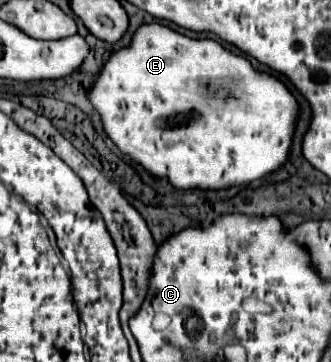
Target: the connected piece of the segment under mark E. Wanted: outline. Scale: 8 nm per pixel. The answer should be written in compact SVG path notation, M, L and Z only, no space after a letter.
M143 24L131 46L109 58L87 96L119 150L143 164L153 176L167 176L177 188L219 190L249 184L275 172L289 156L299 114L287 86L267 72L255 72L245 56L227 52L215 40L193 40L161 24Z

